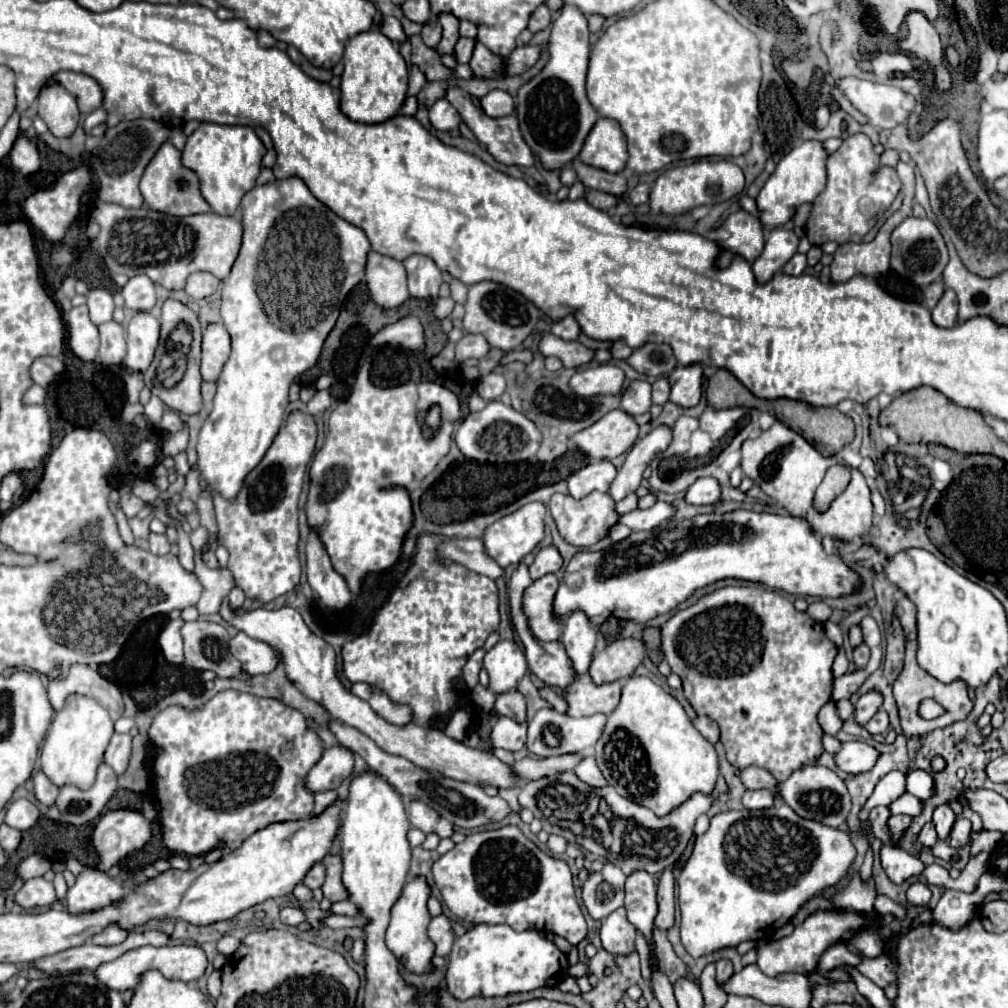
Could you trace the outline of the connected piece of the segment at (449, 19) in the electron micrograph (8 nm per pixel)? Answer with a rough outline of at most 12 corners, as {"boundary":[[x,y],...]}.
{"boundary":[[441,13],[443,39],[435,49],[441,55],[451,53],[459,39],[459,19]]}

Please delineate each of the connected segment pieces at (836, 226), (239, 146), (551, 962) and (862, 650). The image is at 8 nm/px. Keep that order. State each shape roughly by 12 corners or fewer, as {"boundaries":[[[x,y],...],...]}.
{"boundaries":[[[869,137],[827,159],[805,227],[811,245],[859,243],[901,181]],[[201,123],[183,165],[217,215],[255,187],[265,147],[245,125]],[[475,925],[445,979],[459,1001],[559,985],[567,955],[539,931]],[[861,643],[853,651],[857,669],[865,669],[869,661],[869,647]]]}

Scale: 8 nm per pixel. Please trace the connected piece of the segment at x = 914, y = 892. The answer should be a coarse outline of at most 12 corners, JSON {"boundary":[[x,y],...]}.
{"boundary":[[915,881],[907,889],[909,901],[929,901],[931,891]]}

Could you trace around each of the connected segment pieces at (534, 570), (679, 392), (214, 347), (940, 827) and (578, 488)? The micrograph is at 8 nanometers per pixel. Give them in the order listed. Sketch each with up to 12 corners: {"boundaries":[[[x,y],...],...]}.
{"boundaries":[[[555,545],[543,547],[529,565],[531,579],[557,573],[563,559]],[[699,363],[669,373],[671,403],[695,407],[701,399]],[[223,325],[203,329],[201,377],[217,381],[229,359],[231,339]],[[949,805],[935,807],[931,821],[939,839],[947,839],[957,815]],[[593,461],[571,473],[569,495],[605,493],[615,479],[609,461]]]}

